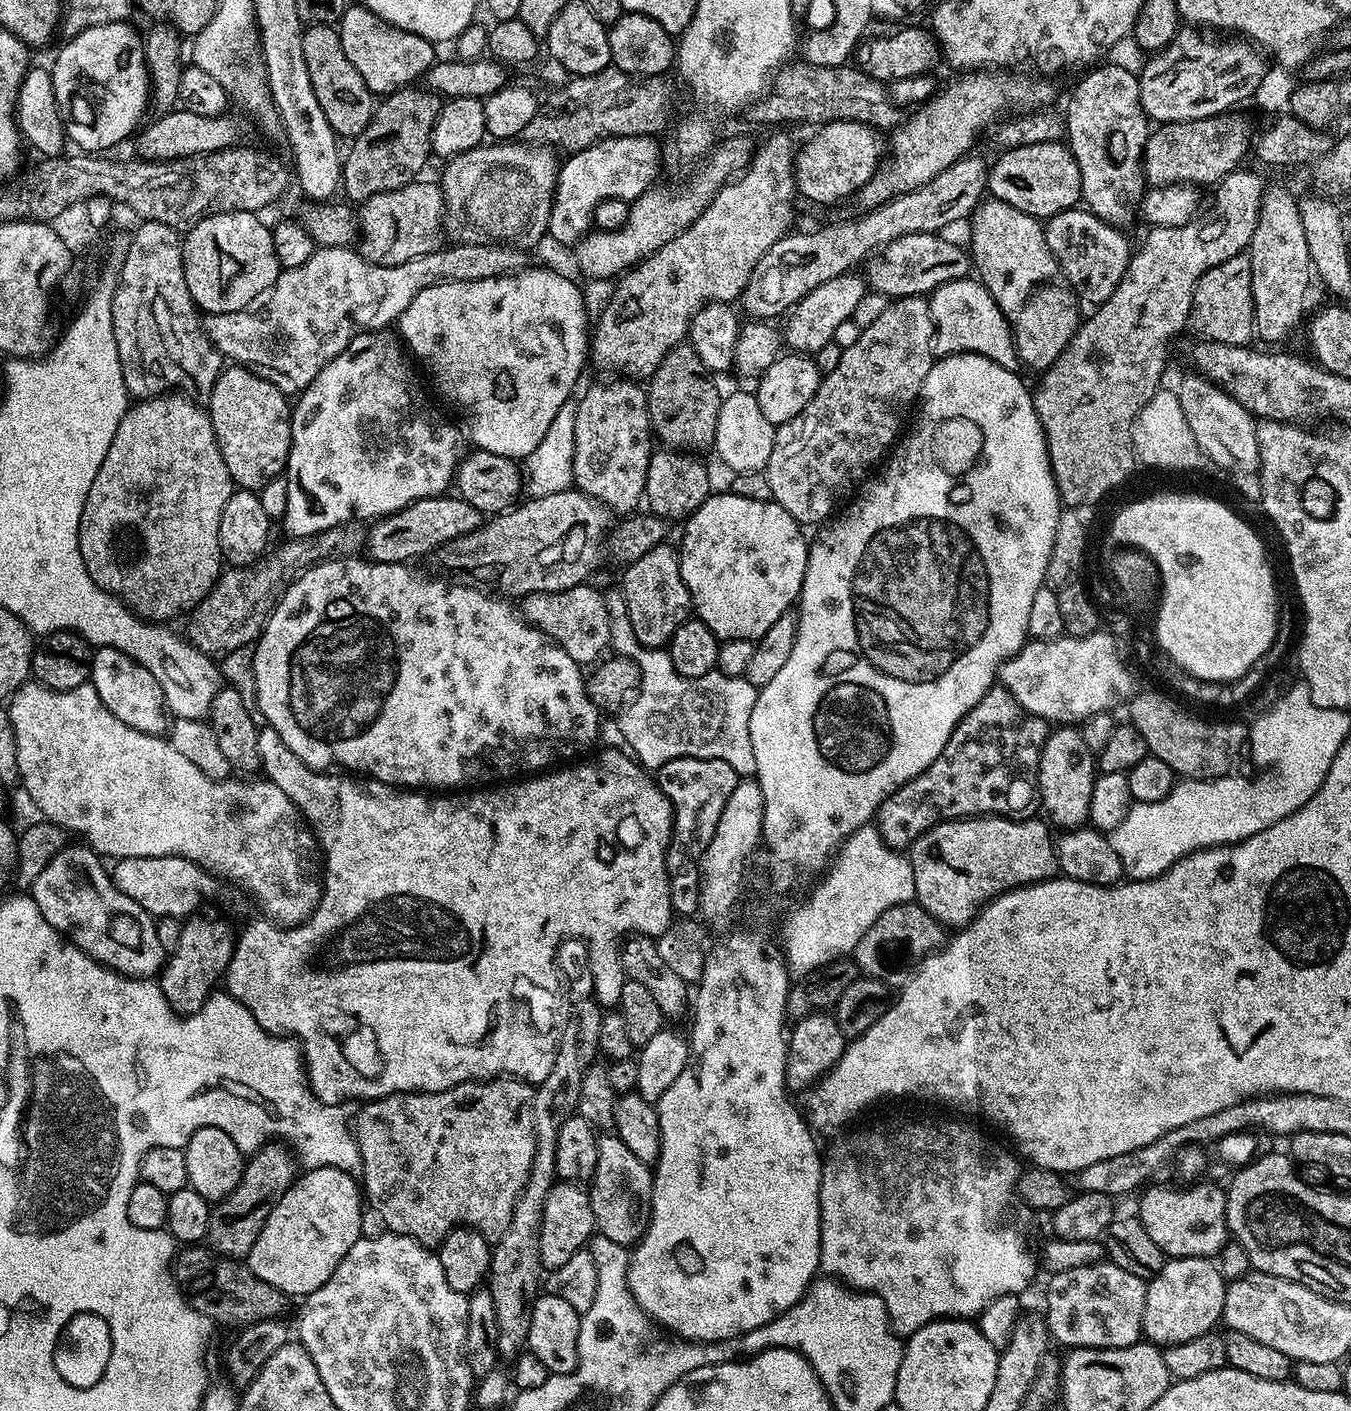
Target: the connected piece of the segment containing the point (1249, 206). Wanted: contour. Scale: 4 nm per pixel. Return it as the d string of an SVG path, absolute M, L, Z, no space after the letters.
M1241 166L1236 171L1226 174L1215 185L1212 201L1207 204L1203 210L1197 211L1192 219L1187 220L1182 226L1170 226L1169 228L1153 227L1152 232L1144 240L1141 248L1137 247L1132 254L1132 261L1128 264L1126 274L1122 274L1122 282L1118 282L1118 290L1114 290L1114 294L1110 294L1110 298L1102 305L1095 309L1096 312L1092 317L1085 319L1072 336L1072 341L1066 346L1066 350L1059 356L1057 360L1048 367L1048 371L1039 377L1040 385L1034 388L1032 404L1036 408L1036 413L1040 419L1040 425L1044 431L1044 440L1048 444L1048 461L1052 467L1054 474L1054 482L1056 489L1060 495L1061 505L1067 507L1081 507L1083 504L1099 505L1099 500L1103 498L1107 492L1112 492L1128 475L1132 472L1132 467L1137 467L1138 461L1136 451L1132 449L1132 427L1138 418L1138 414L1142 410L1142 406L1146 406L1146 402L1150 402L1150 398L1154 398L1154 394L1161 391L1162 384L1160 379L1164 376L1164 367L1168 364L1168 343L1183 330L1187 324L1190 324L1192 314L1192 303L1194 302L1194 290L1196 282L1202 274L1206 274L1206 270L1210 270L1214 266L1218 266L1222 262L1226 262L1226 258L1234 258L1241 255L1249 247L1251 238L1254 236L1255 227L1259 220L1260 203L1263 200L1266 191L1266 183L1256 172L1247 172L1247 167Z

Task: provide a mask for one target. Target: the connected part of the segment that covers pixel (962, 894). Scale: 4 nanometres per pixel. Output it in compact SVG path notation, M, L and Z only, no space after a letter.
M991 814L969 816L958 820L944 820L926 830L913 841L907 853L914 870L915 903L921 904L940 924L959 930L976 919L989 900L996 899L1004 892L1011 892L1013 888L1023 888L1025 884L1053 879L1058 872L1054 836L1053 833L1048 833L1049 825L1043 819L1036 819Z

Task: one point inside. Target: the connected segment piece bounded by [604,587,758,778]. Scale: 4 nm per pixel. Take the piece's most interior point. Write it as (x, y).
(671, 716)

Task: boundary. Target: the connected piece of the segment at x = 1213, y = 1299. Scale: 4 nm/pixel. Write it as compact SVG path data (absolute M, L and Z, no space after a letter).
M1177 1256L1165 1259L1162 1270L1147 1281L1144 1336L1157 1346L1190 1342L1202 1334L1213 1331L1221 1323L1228 1284L1220 1272L1220 1265L1207 1256Z

